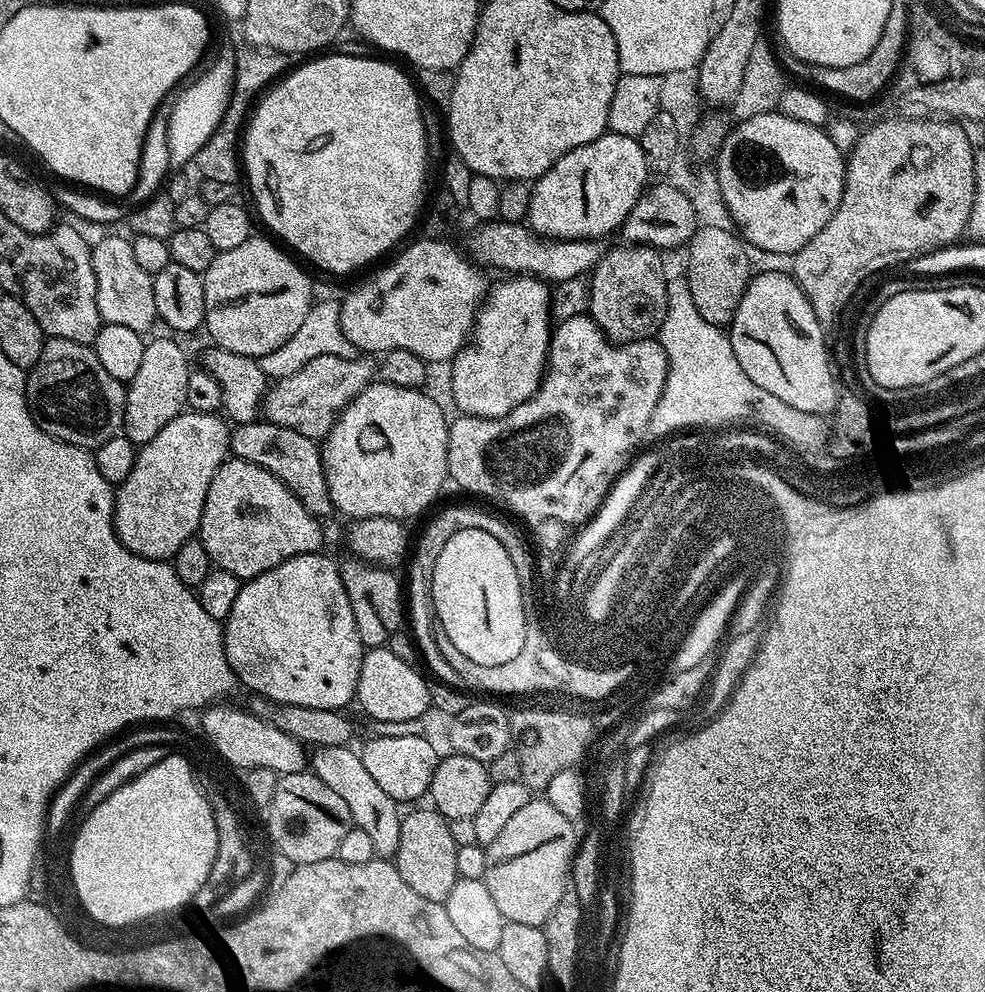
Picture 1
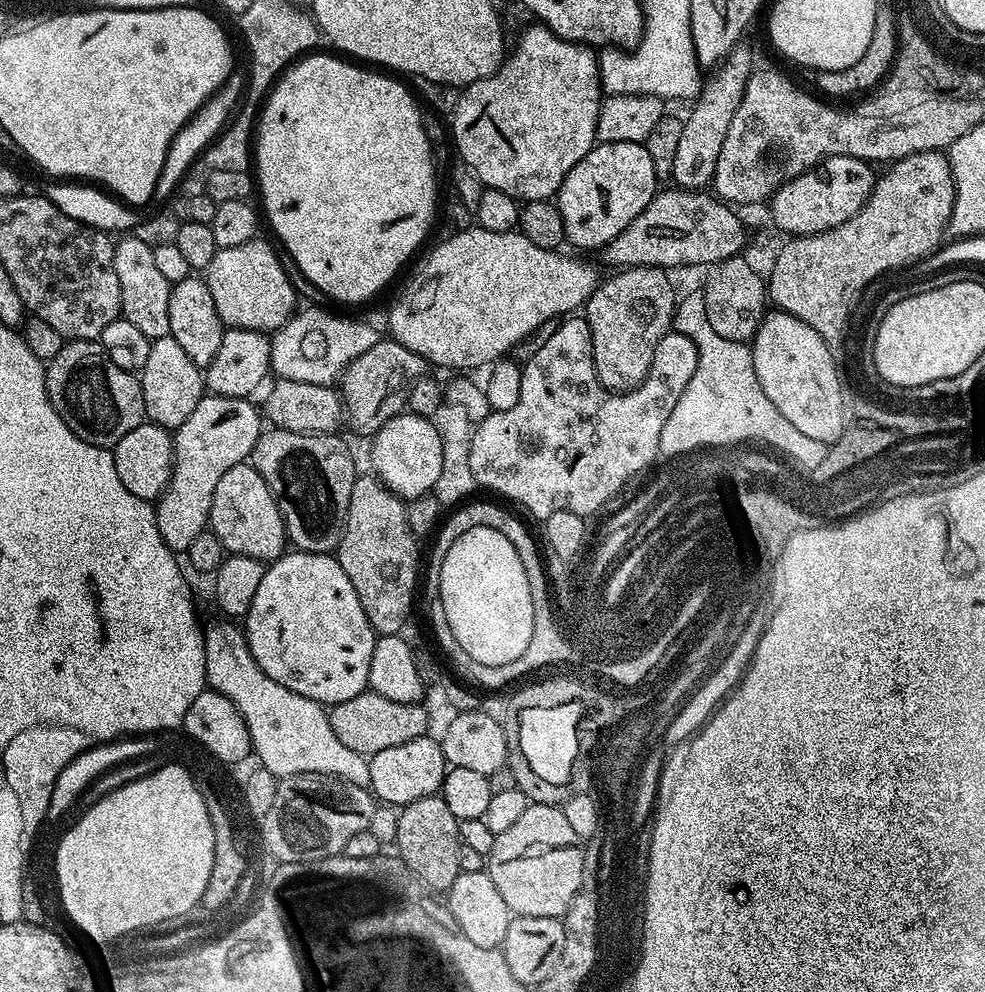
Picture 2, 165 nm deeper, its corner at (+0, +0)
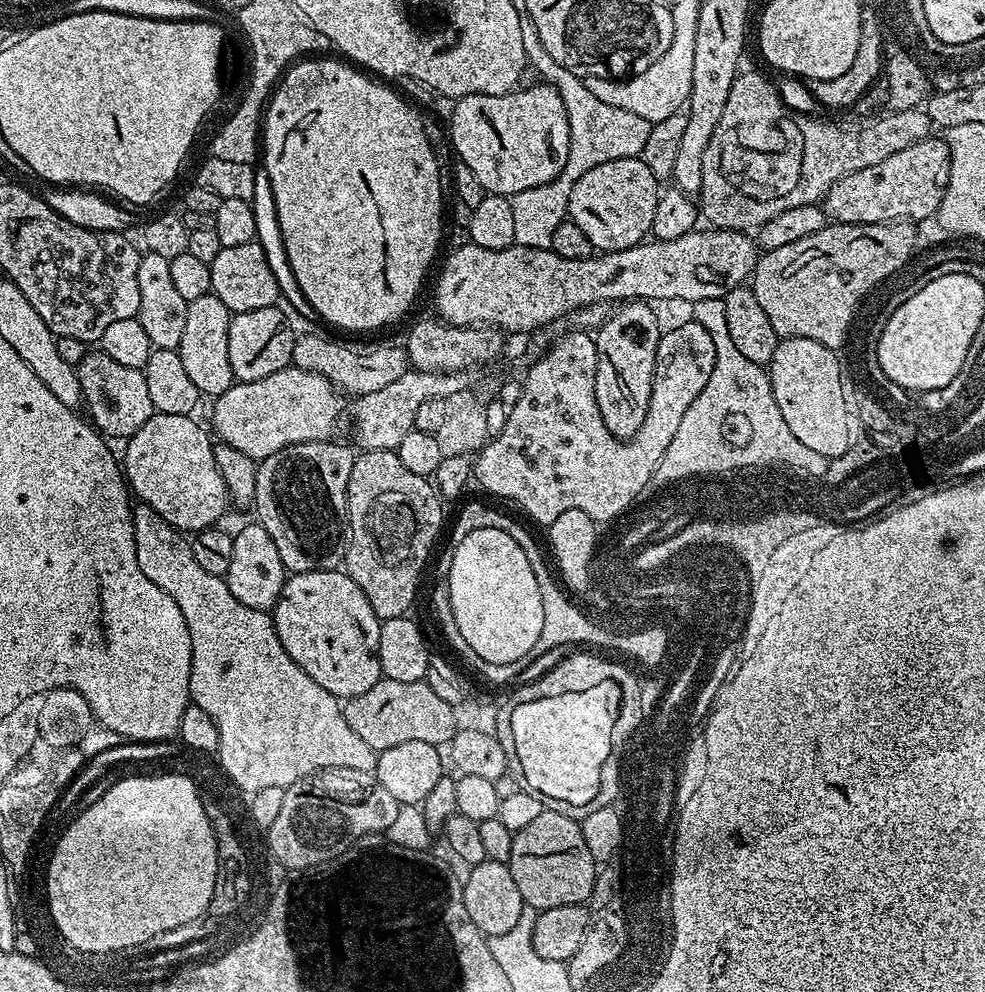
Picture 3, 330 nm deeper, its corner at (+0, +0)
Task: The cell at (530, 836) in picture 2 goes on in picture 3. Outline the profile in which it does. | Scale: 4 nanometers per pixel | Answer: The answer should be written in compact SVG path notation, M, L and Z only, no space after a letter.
M558 810L538 814L530 826L513 835L507 866L525 905L533 910L567 904L587 905L598 871L598 861L586 847L579 823Z

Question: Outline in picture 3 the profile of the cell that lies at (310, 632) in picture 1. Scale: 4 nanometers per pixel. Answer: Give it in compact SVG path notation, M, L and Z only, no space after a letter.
M343 570L298 572L285 579L270 615L278 642L322 686L338 698L366 694L381 680L378 638L382 621L374 614L366 594Z

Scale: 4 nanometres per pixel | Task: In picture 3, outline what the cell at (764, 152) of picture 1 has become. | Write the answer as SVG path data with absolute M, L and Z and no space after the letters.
M947 139L919 140L890 158L882 158L866 170L846 174L824 196L822 207L829 221L837 224L887 224L921 222L935 217L950 178L950 150Z

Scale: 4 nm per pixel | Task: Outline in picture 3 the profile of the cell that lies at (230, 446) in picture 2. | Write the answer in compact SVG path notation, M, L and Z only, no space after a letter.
M289 366L278 370L278 374L270 374L270 378L262 378L258 382L233 382L226 394L215 397L213 404L216 405L212 408L210 428L219 443L229 444L234 450L242 450L242 454L259 462L291 444L328 440L344 412L344 404L339 395L341 396L341 393L336 385L329 382L325 376Z

